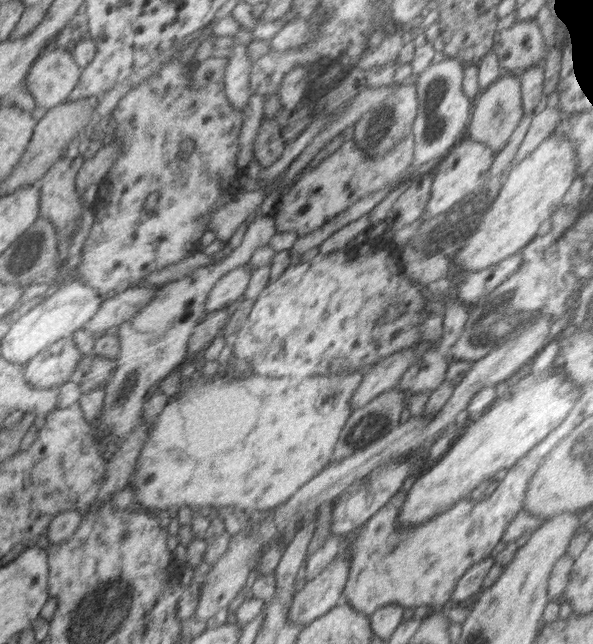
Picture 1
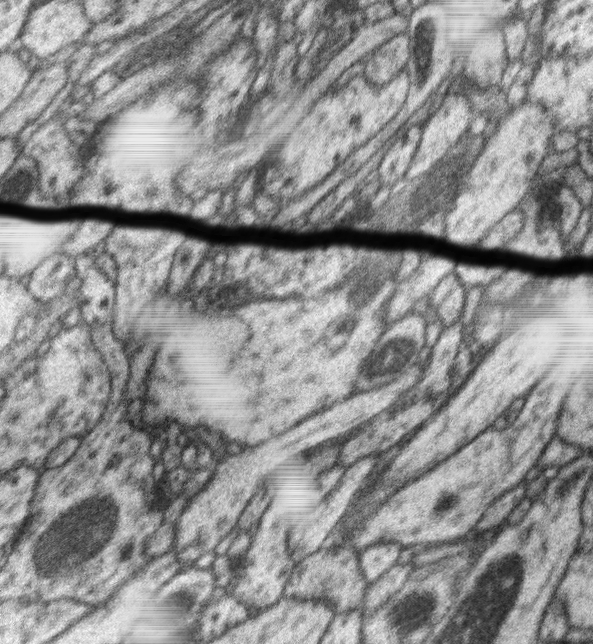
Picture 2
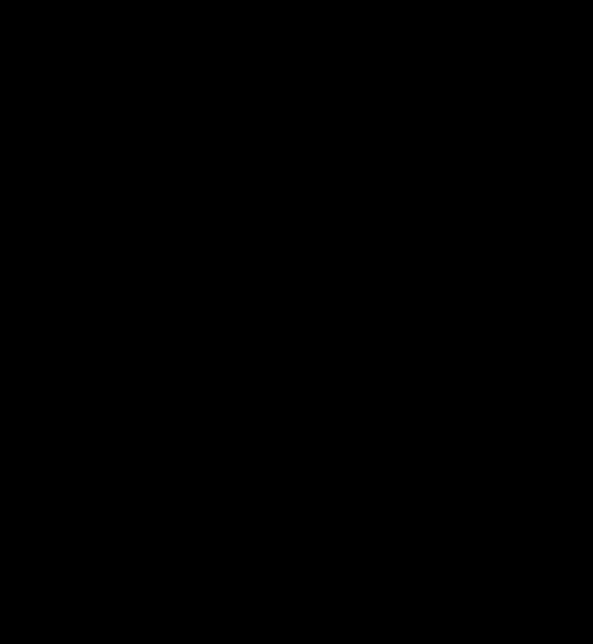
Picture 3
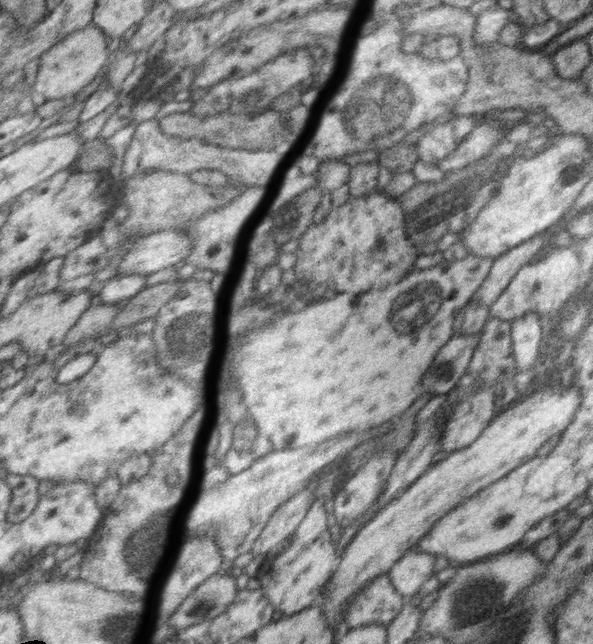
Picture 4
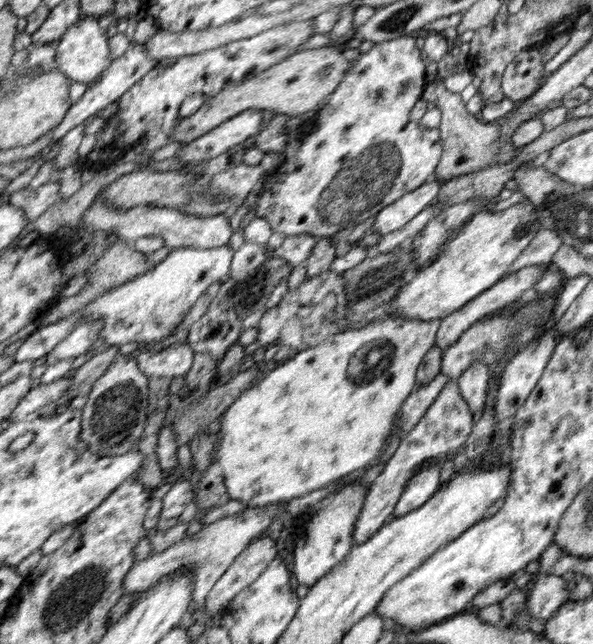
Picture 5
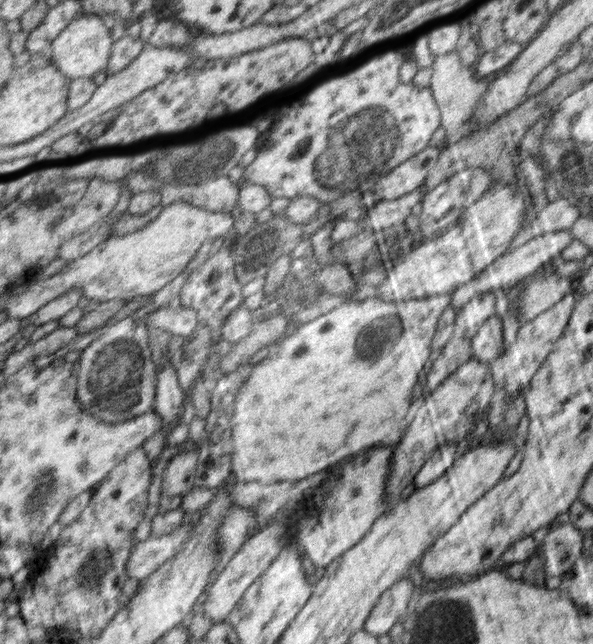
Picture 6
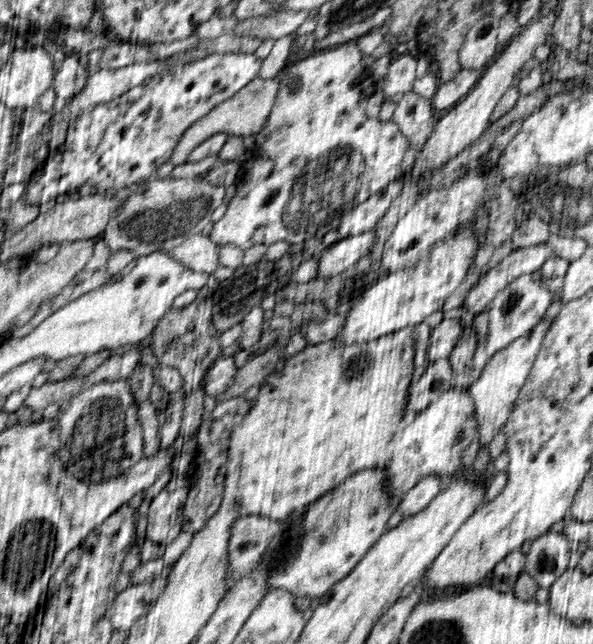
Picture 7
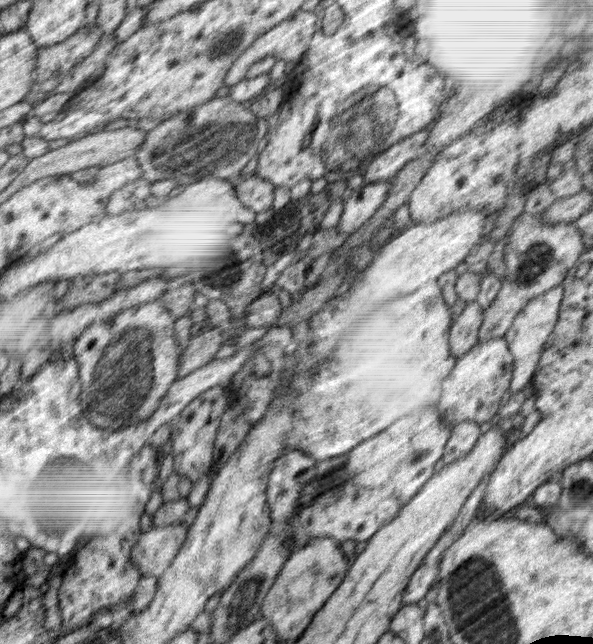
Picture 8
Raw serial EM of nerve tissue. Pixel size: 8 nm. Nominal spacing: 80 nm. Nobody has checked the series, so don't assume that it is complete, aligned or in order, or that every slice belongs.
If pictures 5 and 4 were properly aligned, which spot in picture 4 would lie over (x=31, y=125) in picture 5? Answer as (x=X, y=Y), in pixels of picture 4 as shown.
(x=66, y=74)

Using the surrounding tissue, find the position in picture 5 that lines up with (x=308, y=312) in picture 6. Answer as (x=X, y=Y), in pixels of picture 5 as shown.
(x=301, y=342)

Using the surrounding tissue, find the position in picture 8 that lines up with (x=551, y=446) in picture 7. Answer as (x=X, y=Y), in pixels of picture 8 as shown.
(x=583, y=383)

